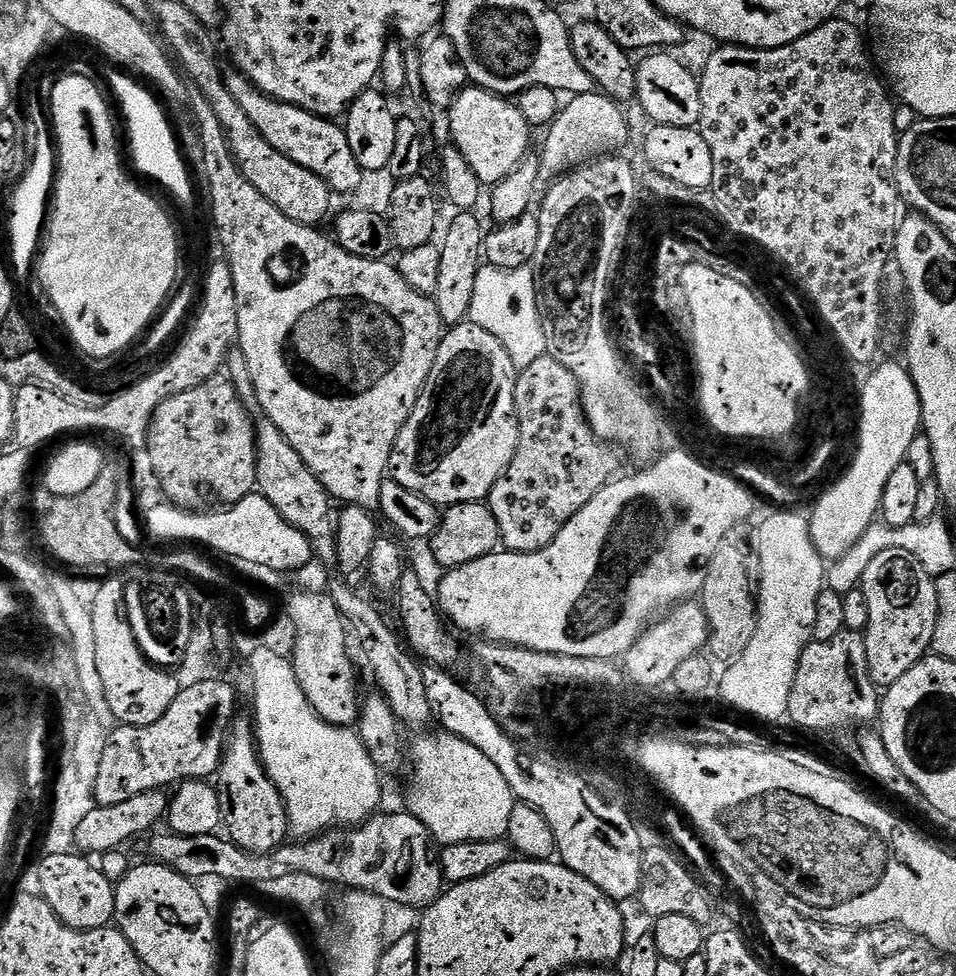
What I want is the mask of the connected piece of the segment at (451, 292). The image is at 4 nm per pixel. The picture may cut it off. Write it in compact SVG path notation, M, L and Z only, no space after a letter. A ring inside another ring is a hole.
M460 210L455 213L452 225L448 228L444 240L439 241L442 254L442 271L438 274L438 290L435 294L436 305L445 325L462 324L468 320L470 298L474 298L474 278L482 266L484 238L486 228L480 225L477 213L472 210Z

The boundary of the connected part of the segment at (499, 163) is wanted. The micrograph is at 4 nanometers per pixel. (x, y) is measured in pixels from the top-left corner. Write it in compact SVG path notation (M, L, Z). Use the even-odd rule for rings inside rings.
M468 86L452 101L452 107L447 109L446 116L448 116L448 128L452 131L451 143L466 158L466 162L470 162L470 170L478 174L481 184L485 186L494 186L502 182L502 178L506 178L523 162L525 156L529 155L530 129L526 118L522 118L519 107L511 99L496 96L493 92L487 92L485 88Z

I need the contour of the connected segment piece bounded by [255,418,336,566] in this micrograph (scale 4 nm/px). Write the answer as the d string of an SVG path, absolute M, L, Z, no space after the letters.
M260 418L255 421L256 425L256 453L258 454L258 478L256 486L260 495L265 496L286 518L290 526L302 530L308 541L312 543L315 559L327 566L336 564L336 520L328 517L334 507L328 491L314 478L310 466L302 462L298 450L290 446L286 434L274 426L267 418Z

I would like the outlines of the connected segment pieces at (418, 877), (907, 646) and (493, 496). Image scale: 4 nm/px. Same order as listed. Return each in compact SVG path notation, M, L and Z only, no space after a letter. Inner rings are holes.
M407 810L388 812L385 816L377 814L351 830L333 830L309 839L304 842L304 852L292 852L292 856L284 856L284 860L292 864L292 873L312 874L328 886L349 884L349 889L373 892L389 905L401 904L404 908L428 908L446 890L444 867L440 864L440 848L430 830L426 830L426 826L422 826L422 822L418 822L418 818Z
M890 549L882 551L866 567L862 589L869 606L869 622L863 634L872 683L887 690L906 670L929 655L934 622L938 622L936 581L914 555Z
M546 354L519 369L514 402L520 427L518 450L508 469L494 482L486 503L498 518L500 538L507 551L537 552L554 542L562 526L598 490L612 483L621 471L621 453L594 434L580 401L578 378L552 356Z

